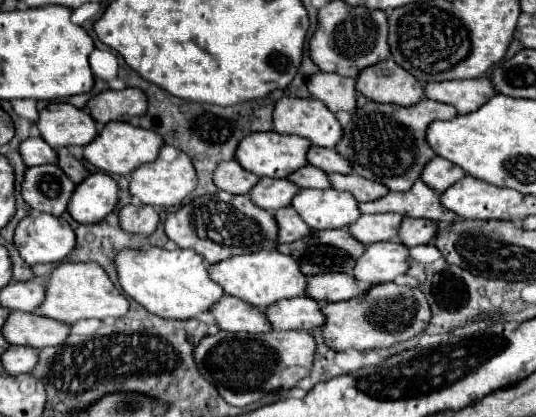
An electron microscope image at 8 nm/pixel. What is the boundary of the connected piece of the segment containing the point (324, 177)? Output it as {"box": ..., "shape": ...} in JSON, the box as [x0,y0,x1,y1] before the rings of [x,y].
{"box":[288,164,330,188],"shape":[[[310,164],[300,168],[300,170],[296,170],[288,178],[294,184],[298,184],[300,188],[330,188],[328,174],[324,170],[318,170],[318,166],[310,166]]]}

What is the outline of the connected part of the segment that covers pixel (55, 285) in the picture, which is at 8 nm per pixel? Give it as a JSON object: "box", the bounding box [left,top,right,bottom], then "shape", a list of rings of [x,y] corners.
{"box":[40,262,130,324],"shape":[[[62,262],[52,270],[40,312],[48,318],[74,324],[82,318],[98,318],[98,320],[122,318],[128,312],[128,308],[130,308],[128,298],[112,284],[110,276],[106,274],[106,270],[102,270],[102,266],[98,266],[96,262],[86,262],[86,264]]]}

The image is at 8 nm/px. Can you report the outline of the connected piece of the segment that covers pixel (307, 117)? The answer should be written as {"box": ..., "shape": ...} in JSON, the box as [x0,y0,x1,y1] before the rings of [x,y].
{"box":[274,98,342,148],"shape":[[[280,98],[274,108],[274,130],[308,138],[324,148],[336,148],[336,142],[342,140],[342,126],[336,114],[316,98]]]}

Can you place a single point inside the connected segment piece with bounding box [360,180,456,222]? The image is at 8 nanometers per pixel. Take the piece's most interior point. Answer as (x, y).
(419, 202)

